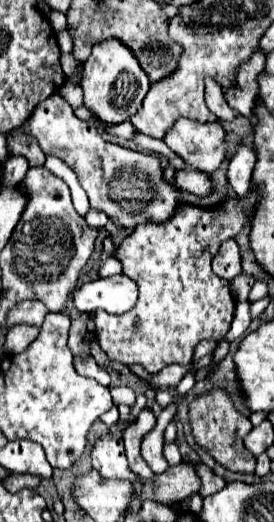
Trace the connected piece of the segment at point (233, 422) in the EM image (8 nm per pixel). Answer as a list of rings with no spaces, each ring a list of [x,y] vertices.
[[[213,389],[209,393],[197,395],[193,403],[189,403],[189,423],[191,423],[191,433],[193,433],[195,443],[201,449],[205,449],[225,469],[237,471],[237,473],[255,471],[255,455],[251,455],[243,445],[243,439],[253,429],[253,425],[249,417],[241,415],[235,409],[235,403],[225,389]]]

